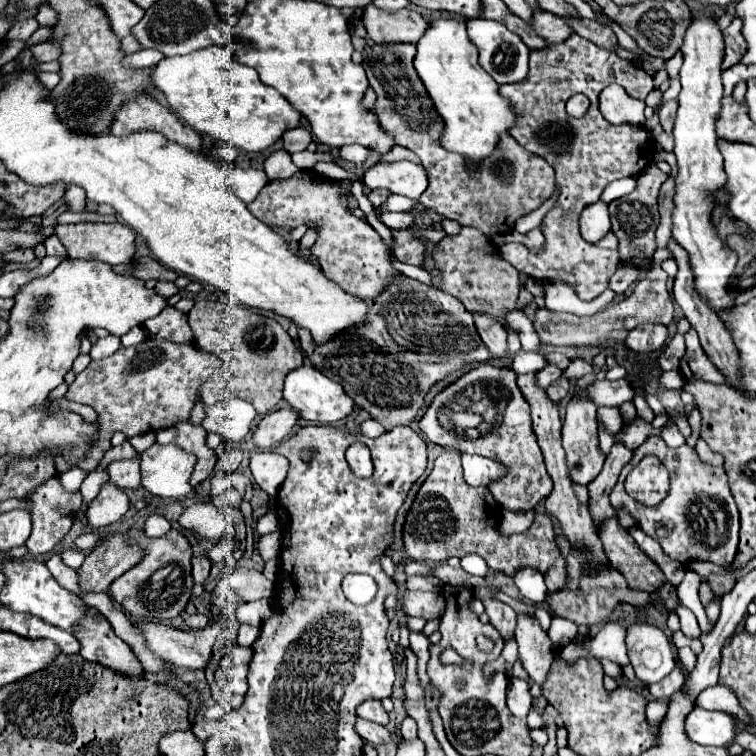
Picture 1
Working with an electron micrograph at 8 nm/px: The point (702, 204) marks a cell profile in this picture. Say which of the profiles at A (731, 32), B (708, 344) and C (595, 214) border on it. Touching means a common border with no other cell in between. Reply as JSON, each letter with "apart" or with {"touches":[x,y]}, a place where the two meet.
{"A":{"touches":[723,49]},"B":{"touches":[693,275]},"C":"apart"}

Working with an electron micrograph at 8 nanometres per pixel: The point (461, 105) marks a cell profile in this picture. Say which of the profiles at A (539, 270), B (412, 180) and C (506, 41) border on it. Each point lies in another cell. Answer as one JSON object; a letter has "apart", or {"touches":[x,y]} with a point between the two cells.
{"A":{"touches":[513,105]},"B":"apart","C":{"touches":[478,54]}}

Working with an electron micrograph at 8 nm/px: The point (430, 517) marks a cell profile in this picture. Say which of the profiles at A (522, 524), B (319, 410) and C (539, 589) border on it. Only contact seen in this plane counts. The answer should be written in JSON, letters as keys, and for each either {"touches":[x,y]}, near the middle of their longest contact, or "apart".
{"A":{"touches":[519,532]},"B":"apart","C":{"touches":[530,567]}}

